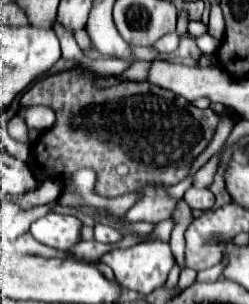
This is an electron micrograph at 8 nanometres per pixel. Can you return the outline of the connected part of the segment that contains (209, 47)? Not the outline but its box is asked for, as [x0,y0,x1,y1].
[197,35,220,53]

